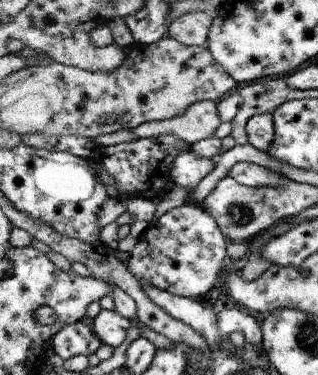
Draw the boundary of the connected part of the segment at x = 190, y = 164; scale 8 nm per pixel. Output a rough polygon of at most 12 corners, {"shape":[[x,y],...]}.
{"shape":[[180,154],[173,163],[175,186],[189,189],[186,202],[193,201],[194,190],[216,165],[210,158]]}

